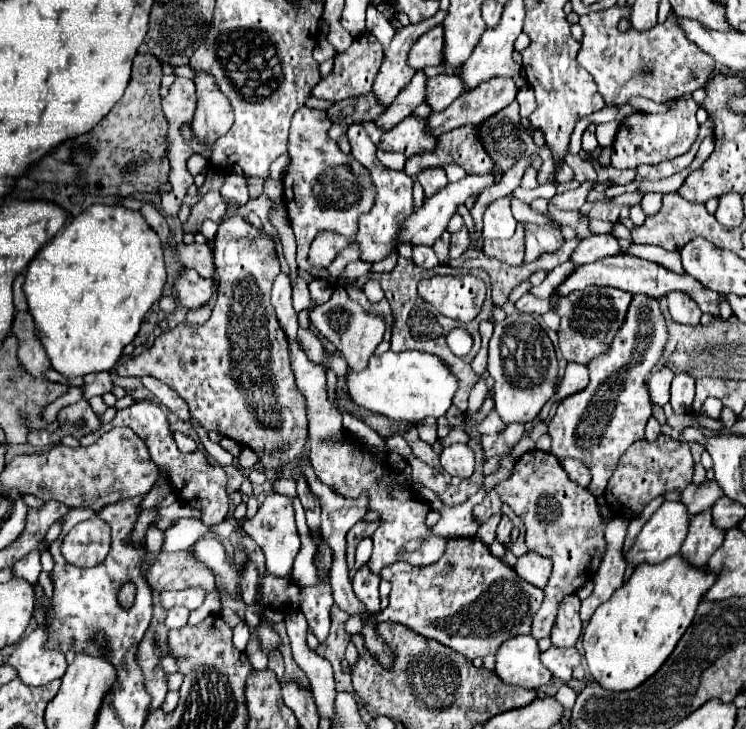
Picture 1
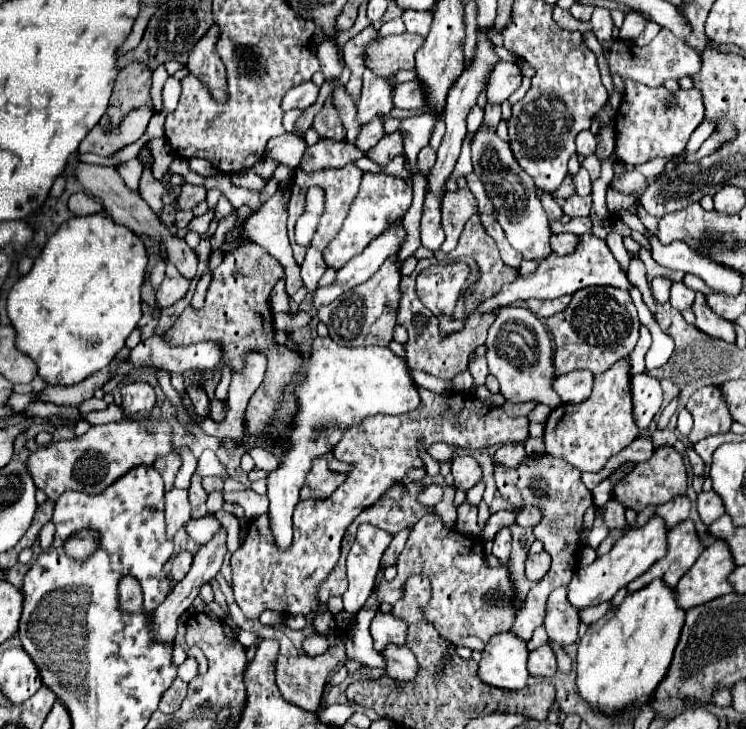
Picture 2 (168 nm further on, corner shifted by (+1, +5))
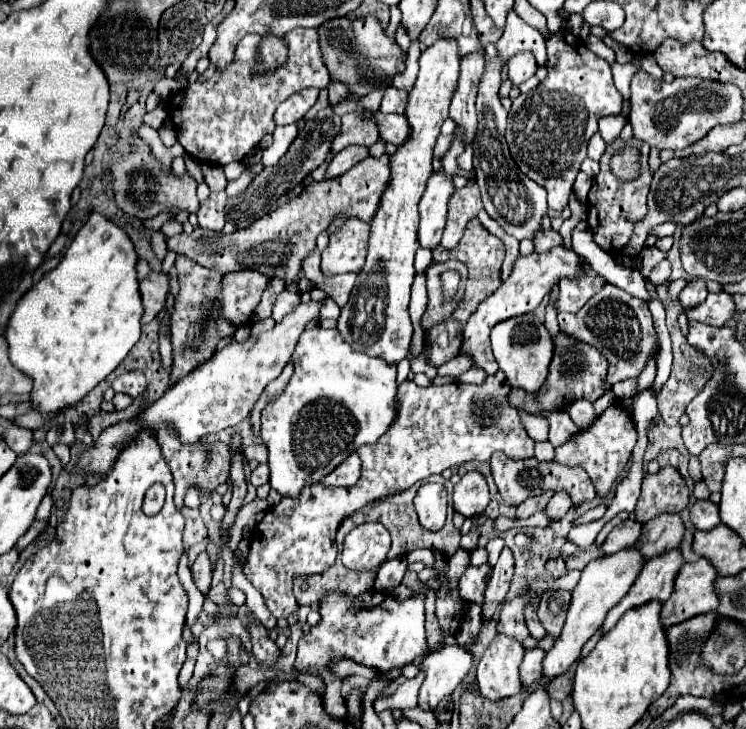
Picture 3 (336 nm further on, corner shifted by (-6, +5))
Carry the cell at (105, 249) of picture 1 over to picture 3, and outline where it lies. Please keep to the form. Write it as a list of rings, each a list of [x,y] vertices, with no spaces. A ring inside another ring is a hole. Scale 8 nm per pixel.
[[[90,213],[88,221],[74,235],[56,269],[44,273],[44,277],[24,297],[20,297],[8,321],[6,339],[14,367],[34,379],[34,409],[56,411],[76,405],[122,363],[140,339],[140,319],[144,307],[140,301],[136,263],[138,253],[124,229],[100,213]]]

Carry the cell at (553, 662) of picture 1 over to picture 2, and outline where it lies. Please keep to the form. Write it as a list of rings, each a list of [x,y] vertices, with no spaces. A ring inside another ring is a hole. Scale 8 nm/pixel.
[[[541,645],[529,653],[527,671],[533,677],[553,677],[555,675],[557,661],[555,661],[555,653],[551,651],[549,645]]]

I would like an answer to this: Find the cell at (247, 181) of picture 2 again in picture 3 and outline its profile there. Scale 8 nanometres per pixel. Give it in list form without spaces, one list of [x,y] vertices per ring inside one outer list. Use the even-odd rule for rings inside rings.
[[[204,163],[202,165],[202,173],[204,173],[204,179],[206,179],[210,191],[224,191],[226,189],[226,177],[224,177],[220,167]]]

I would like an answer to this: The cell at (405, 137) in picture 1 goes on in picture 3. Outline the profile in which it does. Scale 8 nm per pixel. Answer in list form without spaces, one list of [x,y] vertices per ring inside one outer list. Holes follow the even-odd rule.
[[[388,155],[382,157],[366,157],[358,165],[354,165],[348,173],[324,179],[310,187],[304,187],[300,197],[288,199],[284,205],[274,209],[272,213],[256,219],[252,225],[238,229],[230,235],[220,235],[202,227],[196,227],[194,233],[176,235],[166,239],[168,249],[192,257],[192,261],[200,263],[218,273],[230,273],[240,269],[256,269],[266,275],[276,275],[286,281],[286,285],[294,283],[302,271],[302,261],[314,251],[316,237],[328,227],[328,223],[338,215],[346,213],[348,217],[360,217],[370,221],[380,205],[380,197],[390,181],[390,165]]]

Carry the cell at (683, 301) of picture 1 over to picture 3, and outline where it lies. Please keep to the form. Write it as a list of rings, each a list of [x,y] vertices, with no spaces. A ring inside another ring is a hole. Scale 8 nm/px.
[[[696,279],[696,281],[690,281],[678,295],[680,299],[680,305],[682,309],[692,309],[692,305],[700,305],[700,301],[704,301],[708,295],[708,289],[704,285],[704,281]]]

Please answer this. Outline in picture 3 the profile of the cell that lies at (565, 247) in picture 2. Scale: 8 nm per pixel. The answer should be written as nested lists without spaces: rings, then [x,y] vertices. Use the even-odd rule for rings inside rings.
[[[542,229],[542,231],[536,233],[534,245],[536,245],[536,253],[544,253],[548,249],[554,249],[556,245],[564,245],[564,239],[562,239],[562,235],[558,231],[552,231],[552,229],[544,231]]]

